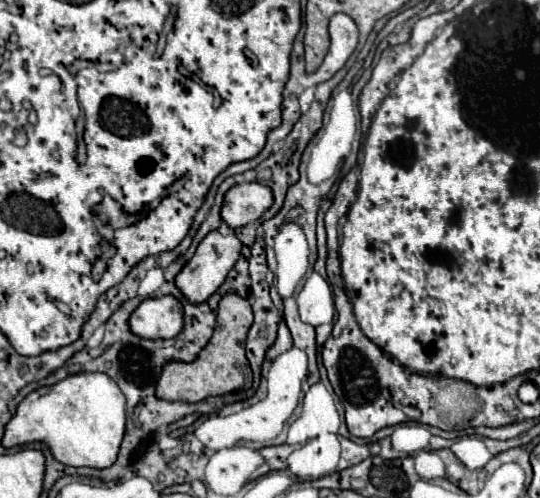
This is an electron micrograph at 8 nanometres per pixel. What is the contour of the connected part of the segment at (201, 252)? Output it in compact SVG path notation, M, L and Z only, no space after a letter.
M217 230L209 232L201 240L201 244L197 246L193 258L175 276L175 286L179 288L179 292L185 296L185 300L189 304L201 304L201 302L205 302L225 282L229 270L233 268L233 264L239 258L239 252L241 252L241 242L235 238L235 234L223 236Z

